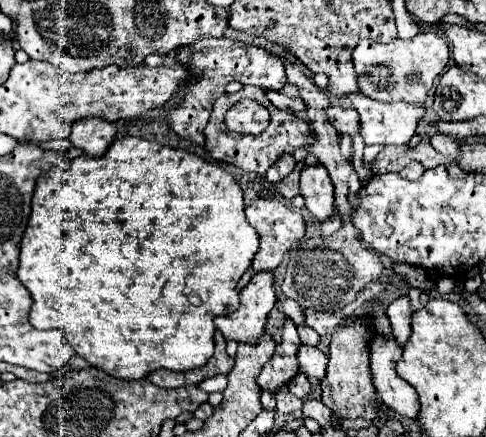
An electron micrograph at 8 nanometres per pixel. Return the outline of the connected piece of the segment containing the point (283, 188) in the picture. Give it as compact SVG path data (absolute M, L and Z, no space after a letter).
M296 168L290 176L286 176L280 184L276 184L276 190L286 198L292 200L294 196L298 196L298 182L300 182L300 168Z

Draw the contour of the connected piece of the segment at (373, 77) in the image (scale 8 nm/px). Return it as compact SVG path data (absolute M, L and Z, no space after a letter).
M418 32L412 40L392 40L388 44L362 40L354 48L354 66L362 94L382 102L426 102L434 80L448 66L448 46L436 32Z

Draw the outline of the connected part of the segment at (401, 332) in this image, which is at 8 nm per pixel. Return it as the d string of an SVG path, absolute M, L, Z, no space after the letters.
M402 296L398 300L394 300L388 308L386 308L386 316L390 320L390 326L392 326L392 334L394 334L394 340L398 342L400 348L406 346L408 338L410 338L410 318L412 318L412 310L410 310L410 300L408 296Z

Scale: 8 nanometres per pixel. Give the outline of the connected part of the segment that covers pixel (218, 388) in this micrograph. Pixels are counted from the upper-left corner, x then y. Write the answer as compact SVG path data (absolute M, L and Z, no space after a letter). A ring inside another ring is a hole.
M220 374L220 376L212 376L212 378L202 380L200 388L206 392L222 392L226 388L226 382L228 382L228 376Z

